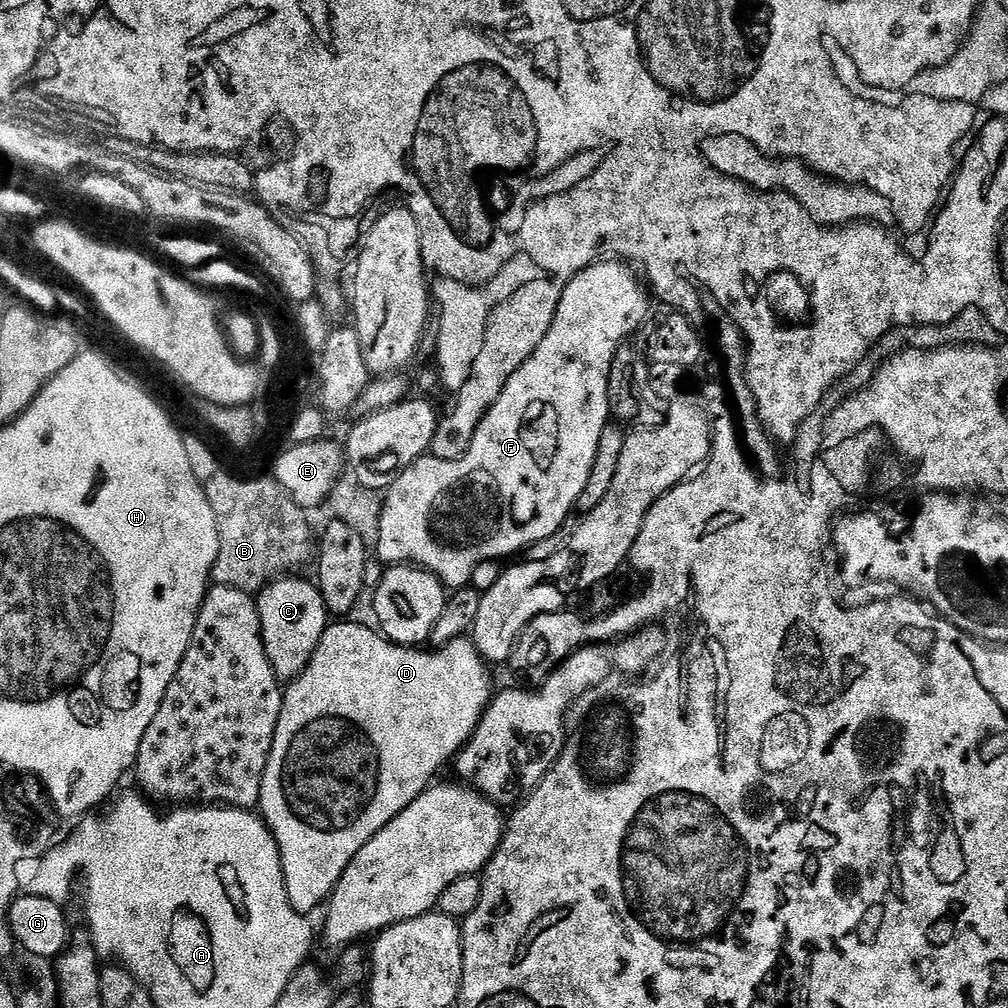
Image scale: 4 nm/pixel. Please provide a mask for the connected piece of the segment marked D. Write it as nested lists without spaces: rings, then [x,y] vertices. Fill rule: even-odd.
[[[348,622],[329,623],[322,634],[318,646],[312,652],[306,670],[296,680],[287,685],[284,692],[284,705],[278,718],[278,730],[274,734],[274,746],[270,750],[270,758],[266,766],[266,774],[262,778],[262,794],[258,805],[259,815],[265,824],[272,829],[272,836],[280,851],[280,861],[284,871],[284,885],[290,906],[299,916],[307,917],[316,907],[323,905],[336,889],[342,874],[350,866],[350,862],[383,828],[390,823],[410,802],[414,802],[437,779],[436,771],[444,763],[451,761],[456,753],[467,744],[468,739],[476,732],[488,703],[492,701],[494,687],[489,665],[486,663],[476,645],[468,638],[457,638],[449,644],[437,647],[436,652],[423,652],[420,646],[395,644],[393,640],[381,634],[375,627],[367,628],[364,624],[344,624]]]

